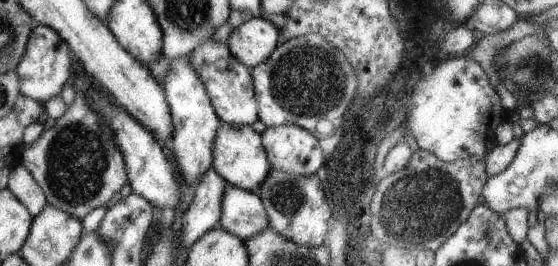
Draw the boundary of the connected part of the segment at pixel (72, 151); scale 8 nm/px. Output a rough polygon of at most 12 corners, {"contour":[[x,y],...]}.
{"contour":[[83,98],[20,160],[49,205],[80,220],[129,182]]}

